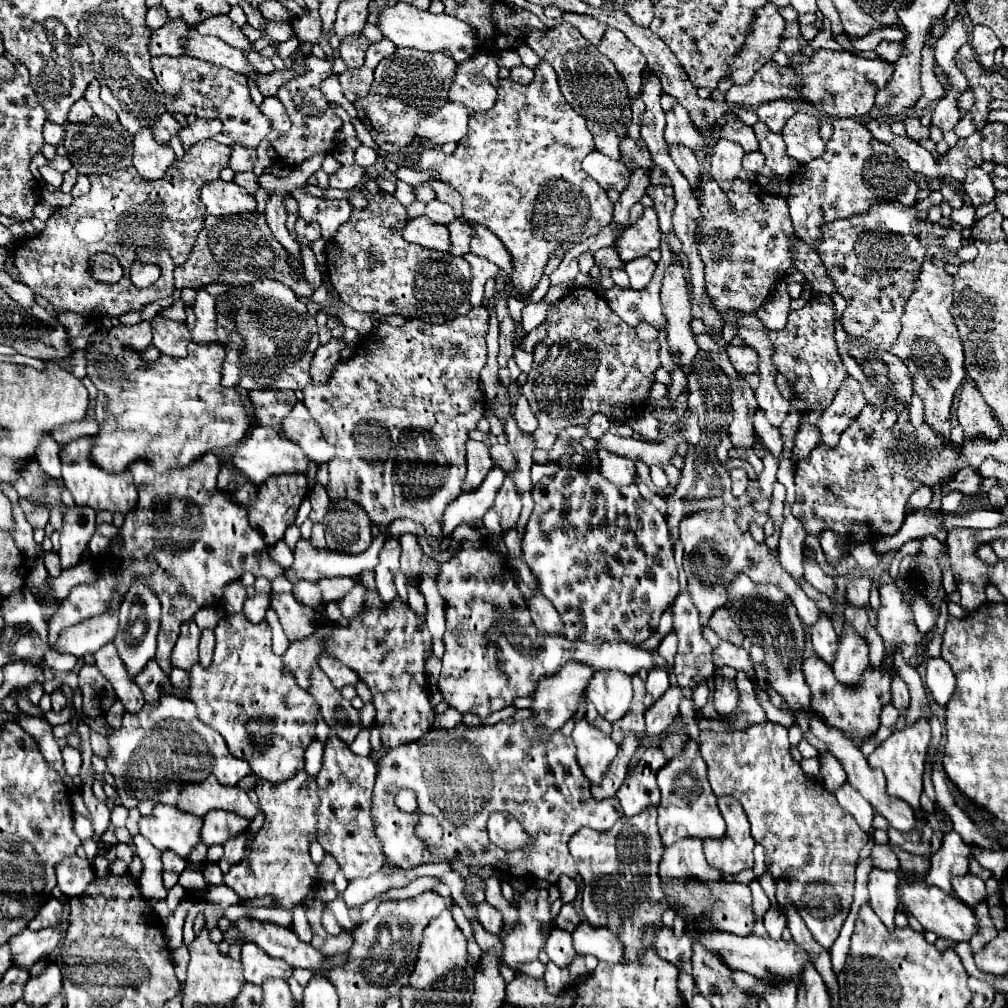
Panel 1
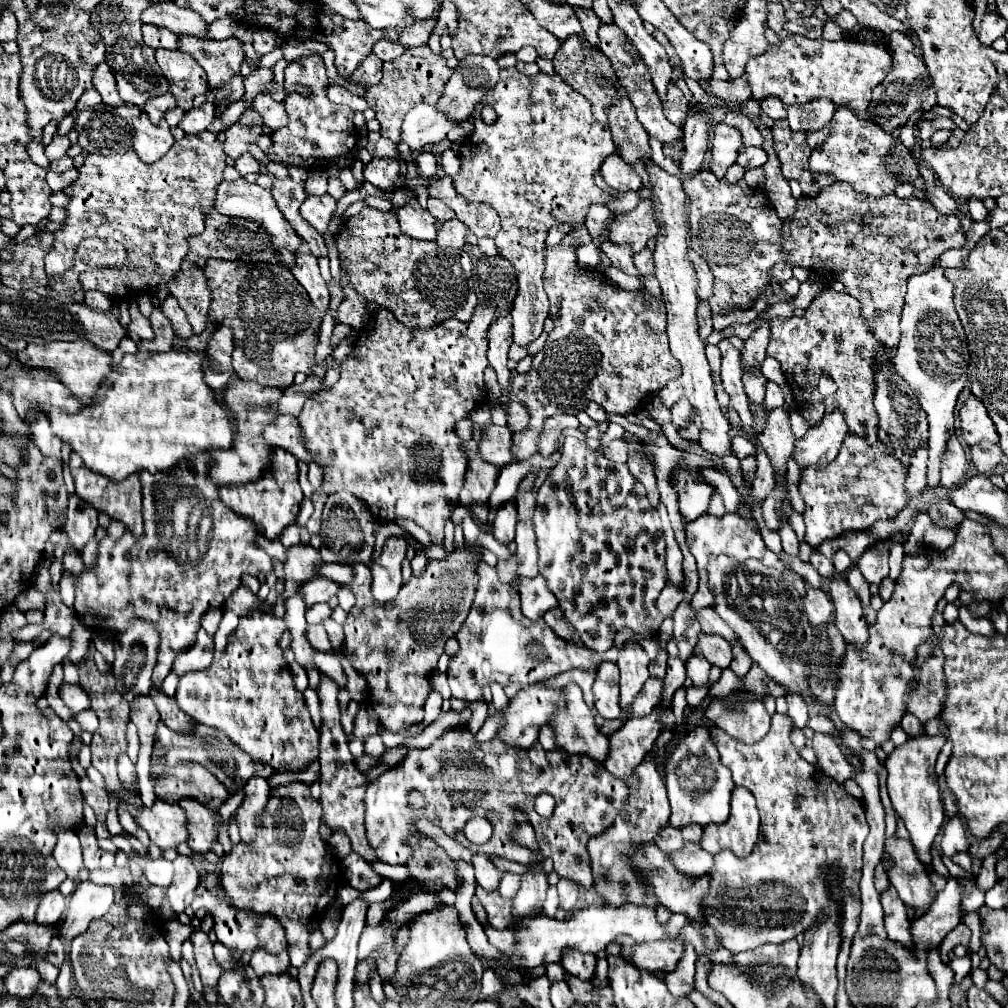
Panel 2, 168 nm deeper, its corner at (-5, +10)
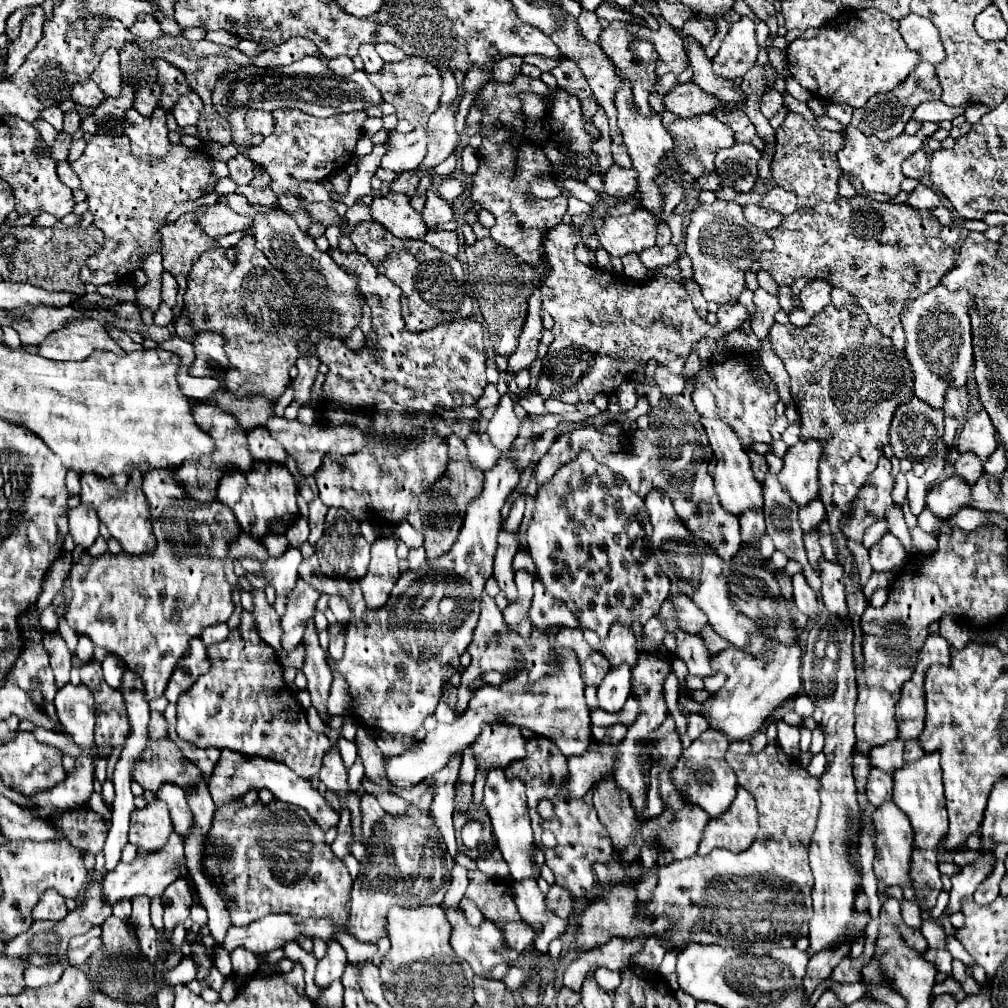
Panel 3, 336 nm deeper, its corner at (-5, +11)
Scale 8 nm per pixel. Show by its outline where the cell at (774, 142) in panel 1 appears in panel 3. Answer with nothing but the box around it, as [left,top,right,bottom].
[771,113,843,211]

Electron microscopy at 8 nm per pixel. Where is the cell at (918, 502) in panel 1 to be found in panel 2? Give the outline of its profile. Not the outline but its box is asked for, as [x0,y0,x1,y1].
[895,268,967,486]

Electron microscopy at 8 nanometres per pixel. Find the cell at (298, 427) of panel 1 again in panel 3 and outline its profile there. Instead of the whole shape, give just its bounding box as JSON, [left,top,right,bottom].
[247,427,287,463]

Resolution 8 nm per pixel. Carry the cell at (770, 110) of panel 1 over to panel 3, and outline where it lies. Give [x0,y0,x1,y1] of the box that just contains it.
[761,89,783,119]

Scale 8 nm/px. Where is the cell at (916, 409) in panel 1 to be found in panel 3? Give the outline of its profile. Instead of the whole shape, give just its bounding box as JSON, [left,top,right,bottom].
[863,519,887,549]

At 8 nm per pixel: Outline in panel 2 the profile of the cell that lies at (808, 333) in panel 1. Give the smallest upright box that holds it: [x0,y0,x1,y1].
[767,288,885,444]

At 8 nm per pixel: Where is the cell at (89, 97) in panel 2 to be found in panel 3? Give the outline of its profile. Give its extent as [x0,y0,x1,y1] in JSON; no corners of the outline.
[71,79,105,107]

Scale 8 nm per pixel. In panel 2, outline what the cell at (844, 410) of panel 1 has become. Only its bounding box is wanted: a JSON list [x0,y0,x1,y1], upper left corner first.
[795,410,847,468]

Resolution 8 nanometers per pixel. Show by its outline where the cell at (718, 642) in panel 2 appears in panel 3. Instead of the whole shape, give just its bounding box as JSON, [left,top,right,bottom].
[673,631,715,679]

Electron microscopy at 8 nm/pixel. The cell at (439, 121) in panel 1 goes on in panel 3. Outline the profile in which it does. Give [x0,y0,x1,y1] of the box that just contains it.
[381,127,427,173]

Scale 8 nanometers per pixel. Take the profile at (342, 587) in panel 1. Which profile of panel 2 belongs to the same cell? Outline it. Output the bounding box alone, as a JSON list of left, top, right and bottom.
[301,576,341,606]

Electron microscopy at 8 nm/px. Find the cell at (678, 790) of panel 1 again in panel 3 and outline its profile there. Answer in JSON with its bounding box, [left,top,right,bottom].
[671,729,737,817]

